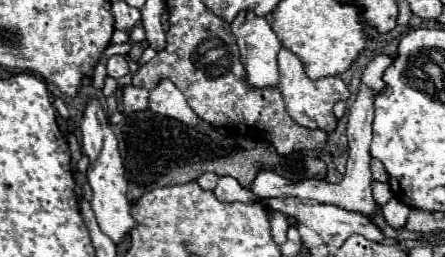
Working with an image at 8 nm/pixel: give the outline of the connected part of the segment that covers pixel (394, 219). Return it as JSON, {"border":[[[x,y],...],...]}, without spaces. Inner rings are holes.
{"border":[[[392,198],[388,204],[382,206],[382,214],[386,218],[386,222],[392,226],[392,228],[402,228],[406,224],[406,218],[410,214],[410,208],[406,204],[402,204],[400,200]]]}

